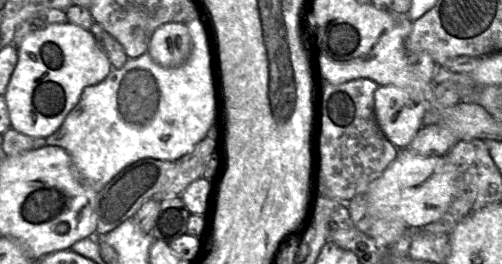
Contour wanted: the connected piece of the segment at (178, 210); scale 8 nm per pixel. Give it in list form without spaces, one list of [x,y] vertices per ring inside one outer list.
[[[180,196],[161,201],[154,226],[149,233],[154,239],[165,243],[179,238],[187,232],[191,213]]]

